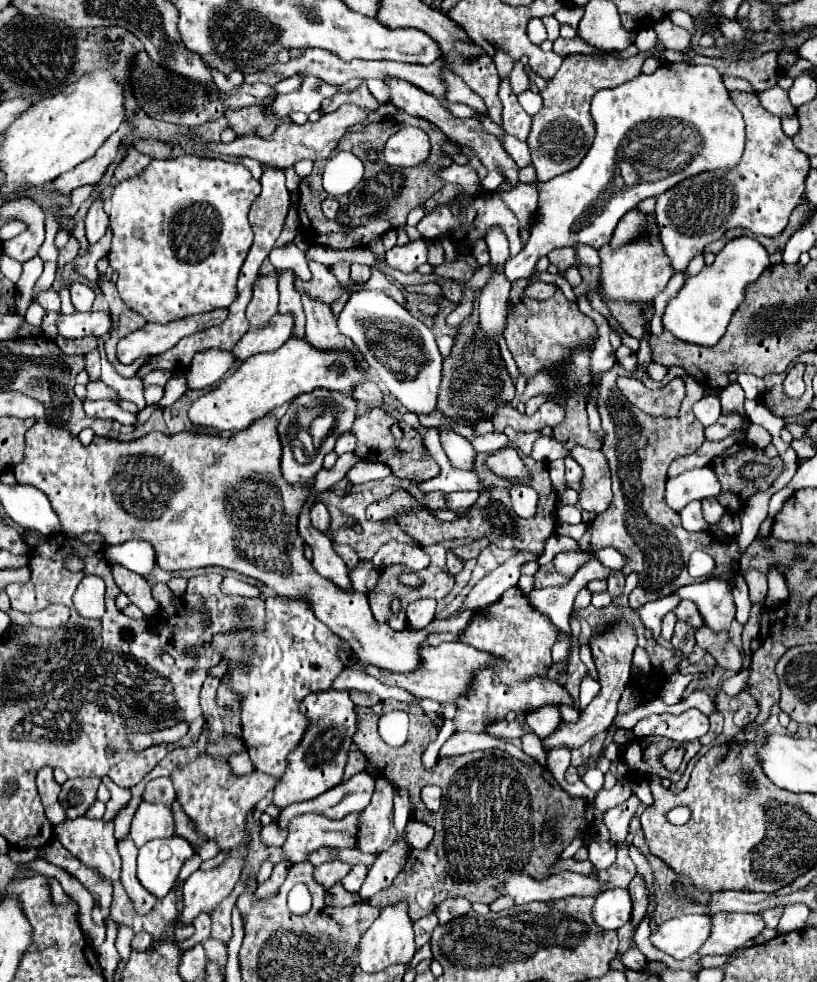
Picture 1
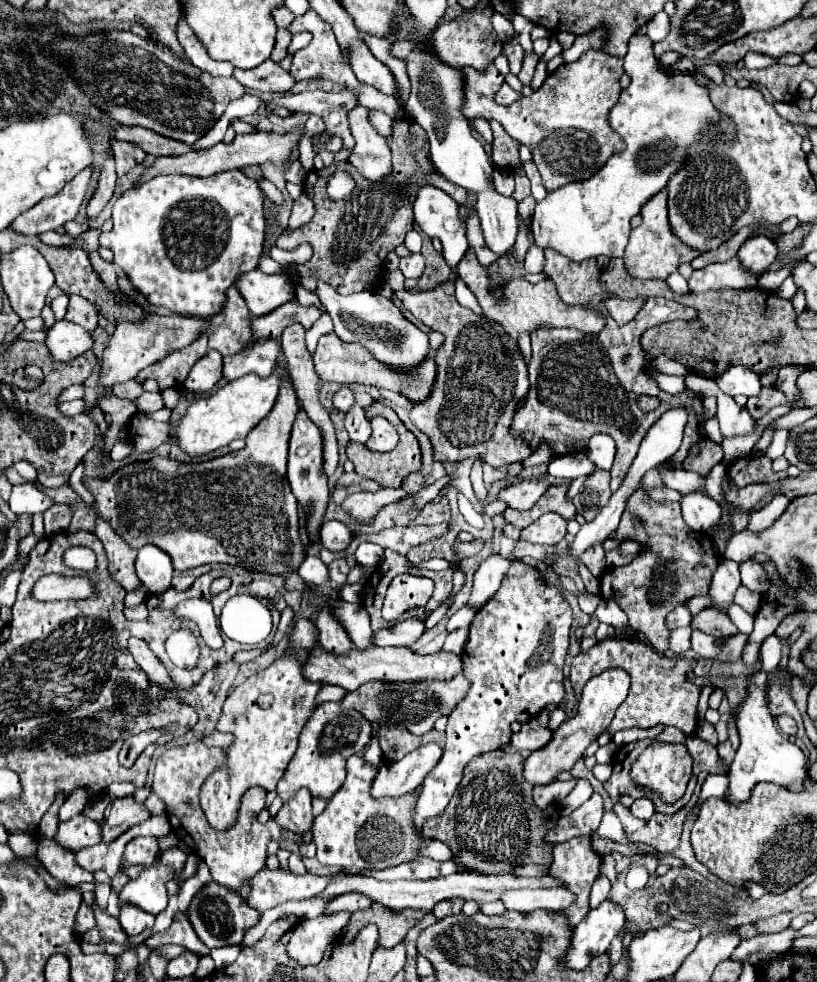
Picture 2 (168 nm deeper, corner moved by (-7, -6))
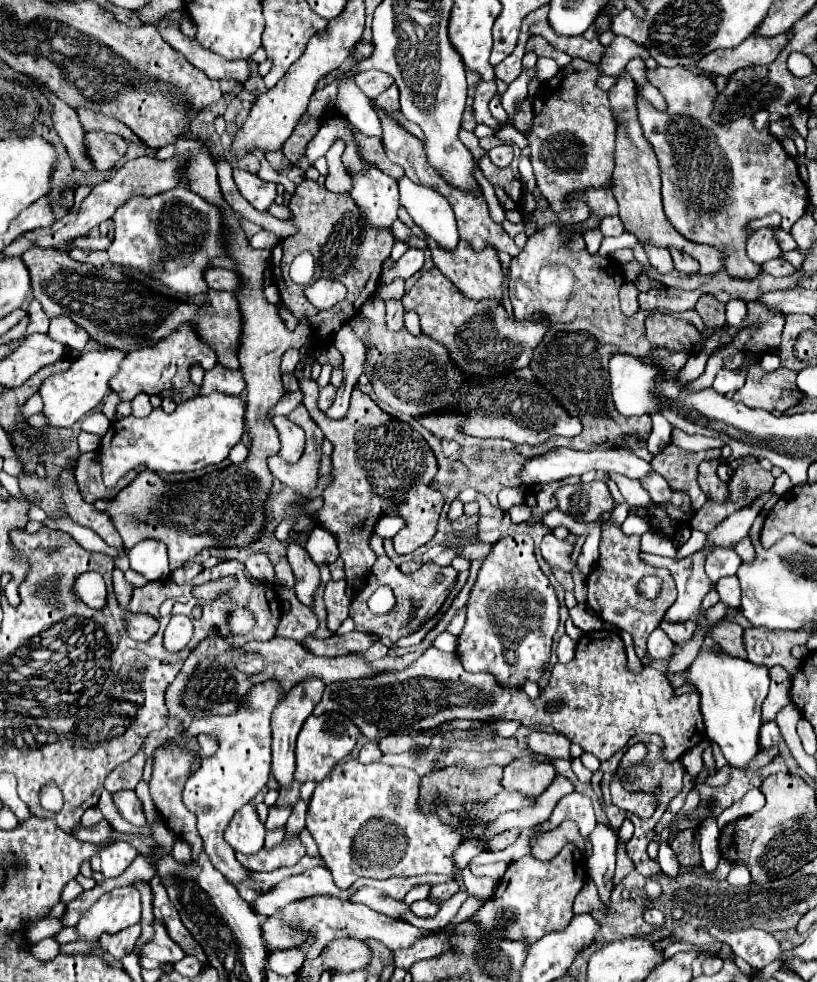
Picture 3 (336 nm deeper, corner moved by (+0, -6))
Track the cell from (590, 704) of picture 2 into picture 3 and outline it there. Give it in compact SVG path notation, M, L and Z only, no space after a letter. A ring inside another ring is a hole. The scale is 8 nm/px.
M521 757L511 761L503 771L503 789L517 791L531 799L541 795L555 779L555 769L549 763L537 763L531 757Z

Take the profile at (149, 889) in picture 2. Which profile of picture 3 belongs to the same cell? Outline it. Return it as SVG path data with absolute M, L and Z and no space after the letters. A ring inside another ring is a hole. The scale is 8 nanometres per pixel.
M121 887L101 895L101 899L93 903L93 907L89 907L89 911L85 911L85 915L81 915L79 923L75 925L79 937L77 941L95 943L103 933L113 935L139 923L141 921L139 899L141 895L135 887Z

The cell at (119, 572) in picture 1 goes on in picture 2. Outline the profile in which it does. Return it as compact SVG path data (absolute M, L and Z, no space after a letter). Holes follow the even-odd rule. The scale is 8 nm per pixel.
M96 519L96 531L94 531L108 555L108 573L110 577L122 585L126 591L136 591L142 583L140 579L136 579L136 571L134 571L134 559L136 559L136 551L130 549L114 531L112 527L102 521Z

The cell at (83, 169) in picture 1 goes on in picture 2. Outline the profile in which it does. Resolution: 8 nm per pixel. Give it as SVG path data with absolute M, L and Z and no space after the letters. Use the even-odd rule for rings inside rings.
M92 167L80 171L62 191L58 191L52 197L44 197L40 203L36 203L36 207L24 211L10 227L26 235L38 235L40 231L58 229L66 221L76 219L80 205L86 197L92 171L94 171Z

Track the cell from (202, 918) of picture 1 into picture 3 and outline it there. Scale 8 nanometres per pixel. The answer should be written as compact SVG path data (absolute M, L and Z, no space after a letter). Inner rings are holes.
M104 789L97 807L101 811L104 819L113 827L113 829L121 833L152 835L150 827L136 827L124 820L119 814L111 795L110 792Z

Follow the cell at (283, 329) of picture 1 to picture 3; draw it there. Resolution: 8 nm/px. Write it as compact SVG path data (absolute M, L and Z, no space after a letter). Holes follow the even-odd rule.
M215 365L211 371L205 373L199 395L209 395L211 391L225 393L225 395L241 395L243 389L245 389L245 379L239 369L231 371L227 367Z

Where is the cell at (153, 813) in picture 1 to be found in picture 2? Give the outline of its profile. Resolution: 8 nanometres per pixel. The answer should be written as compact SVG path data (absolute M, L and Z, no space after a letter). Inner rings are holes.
M136 837L126 845L124 861L138 863L138 865L152 865L158 853L158 839L156 837Z

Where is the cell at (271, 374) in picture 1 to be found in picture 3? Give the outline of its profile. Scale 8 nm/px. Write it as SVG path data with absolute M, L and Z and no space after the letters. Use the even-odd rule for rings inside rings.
M211 393L207 397L193 397L177 405L173 413L153 409L147 417L137 419L133 415L111 423L109 431L101 439L97 449L101 475L107 489L115 487L117 481L133 469L149 469L157 475L163 473L189 473L207 465L221 463L227 459L231 447L241 441L243 435L243 397L231 397Z

